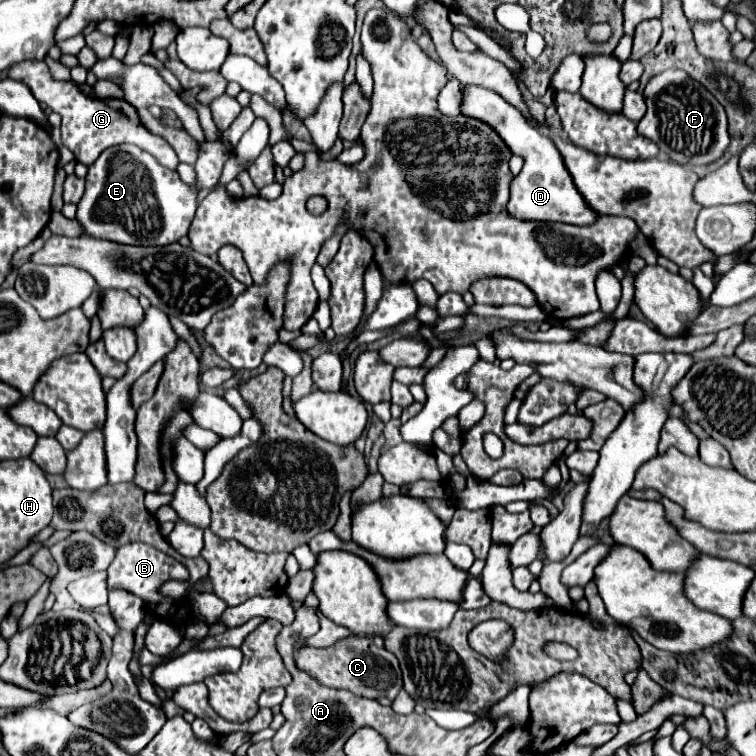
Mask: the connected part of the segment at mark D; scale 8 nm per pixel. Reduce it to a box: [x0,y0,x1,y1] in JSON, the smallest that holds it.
[462,86,600,226]

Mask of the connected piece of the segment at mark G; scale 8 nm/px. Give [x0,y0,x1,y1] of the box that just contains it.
[8,60,178,170]

